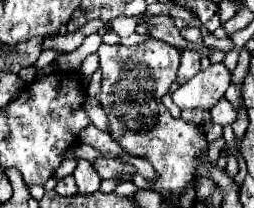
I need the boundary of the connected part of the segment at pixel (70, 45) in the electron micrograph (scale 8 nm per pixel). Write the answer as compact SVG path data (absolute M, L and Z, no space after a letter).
M99 19L97 21L89 21L87 25L83 25L81 29L69 33L69 35L57 35L57 37L51 37L51 39L43 39L43 49L57 49L57 51L65 51L65 53L75 51L83 43L83 39L87 35L101 31L101 27L108 29L109 26L99 21Z

